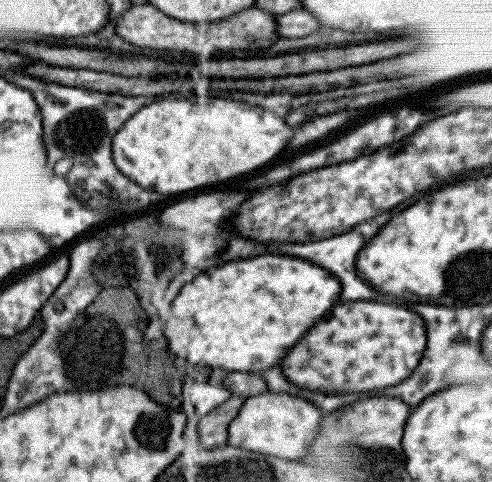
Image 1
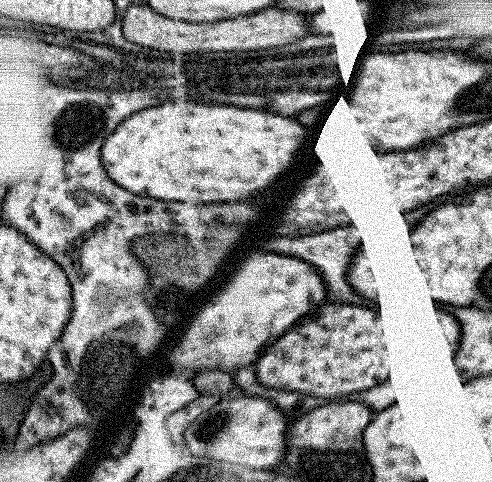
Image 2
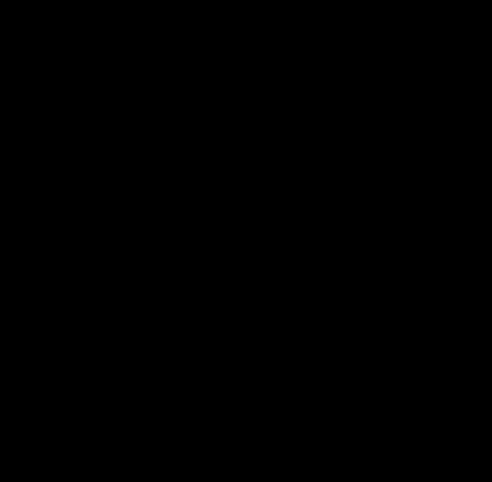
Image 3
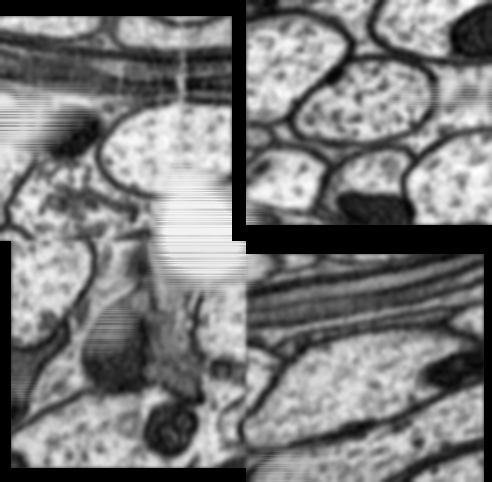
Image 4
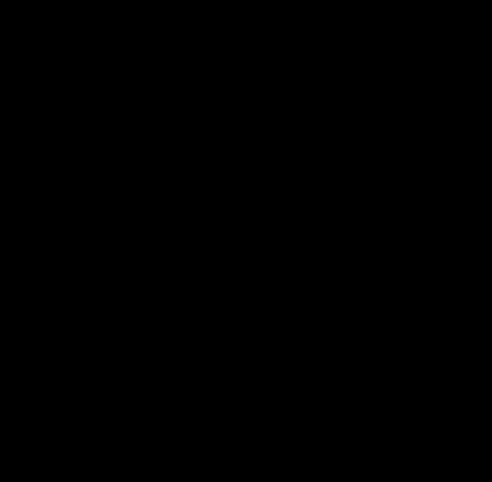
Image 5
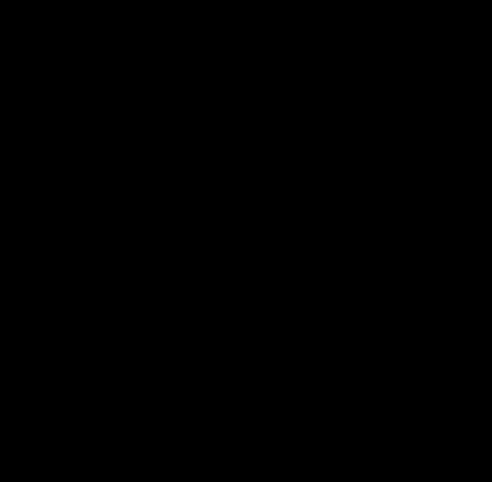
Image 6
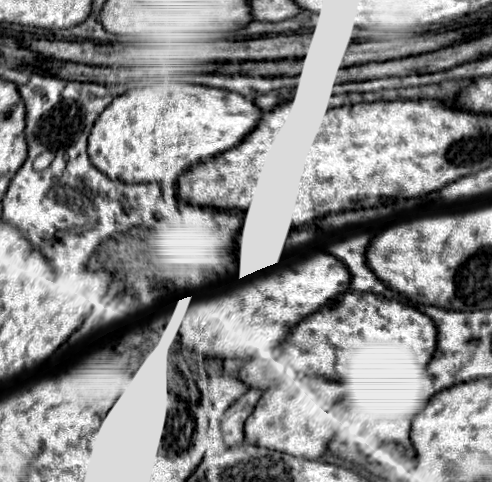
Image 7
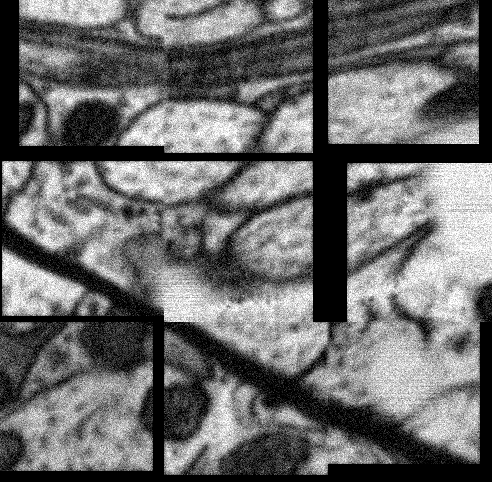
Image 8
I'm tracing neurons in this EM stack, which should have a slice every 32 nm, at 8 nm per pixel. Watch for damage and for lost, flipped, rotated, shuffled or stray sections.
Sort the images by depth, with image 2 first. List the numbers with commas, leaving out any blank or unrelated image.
2, 8, 4, 7, 1

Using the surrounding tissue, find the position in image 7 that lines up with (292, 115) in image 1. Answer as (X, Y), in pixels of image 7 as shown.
(261, 98)

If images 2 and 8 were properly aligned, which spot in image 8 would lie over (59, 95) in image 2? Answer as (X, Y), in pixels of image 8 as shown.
(68, 96)

